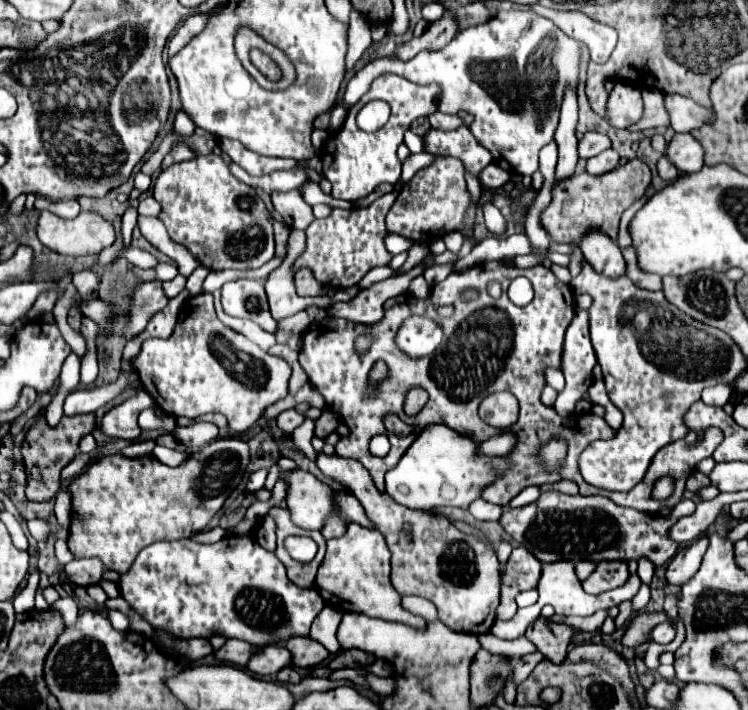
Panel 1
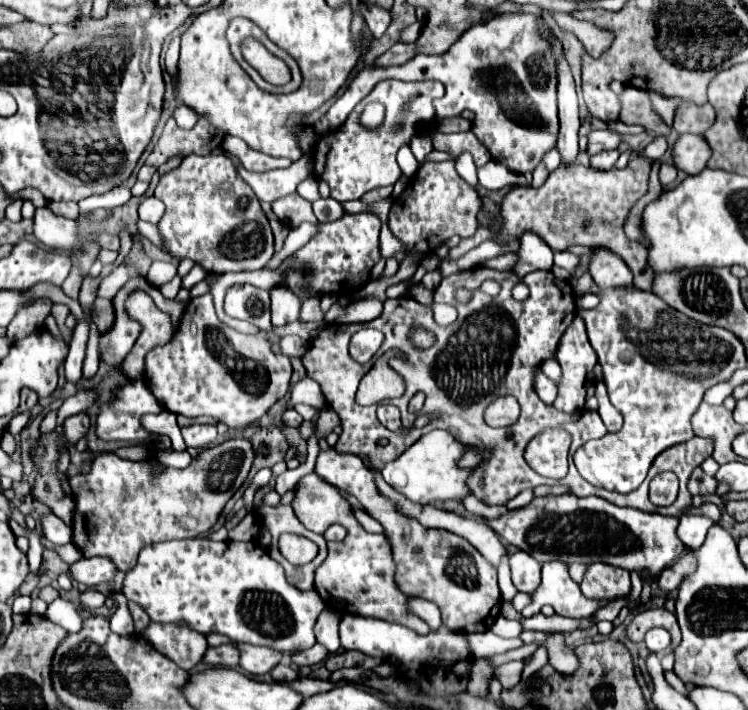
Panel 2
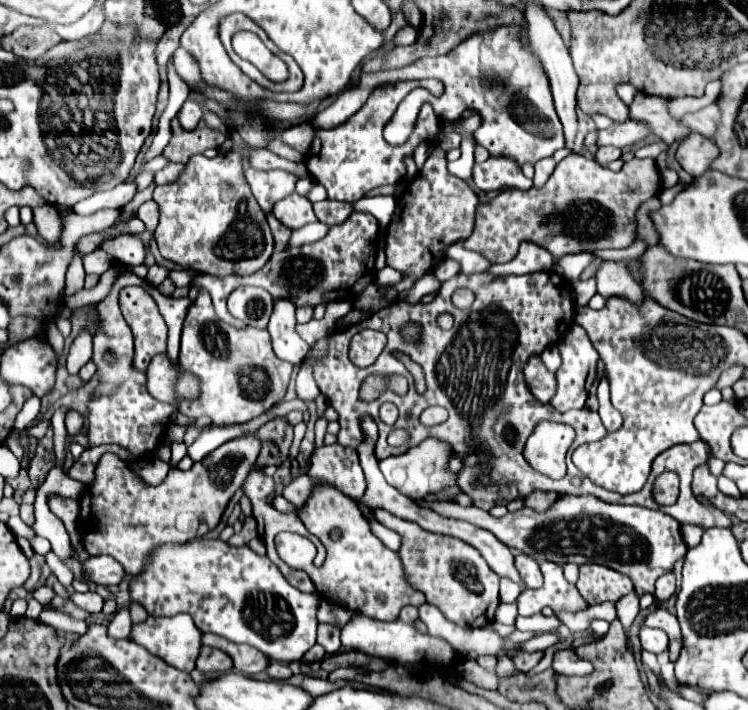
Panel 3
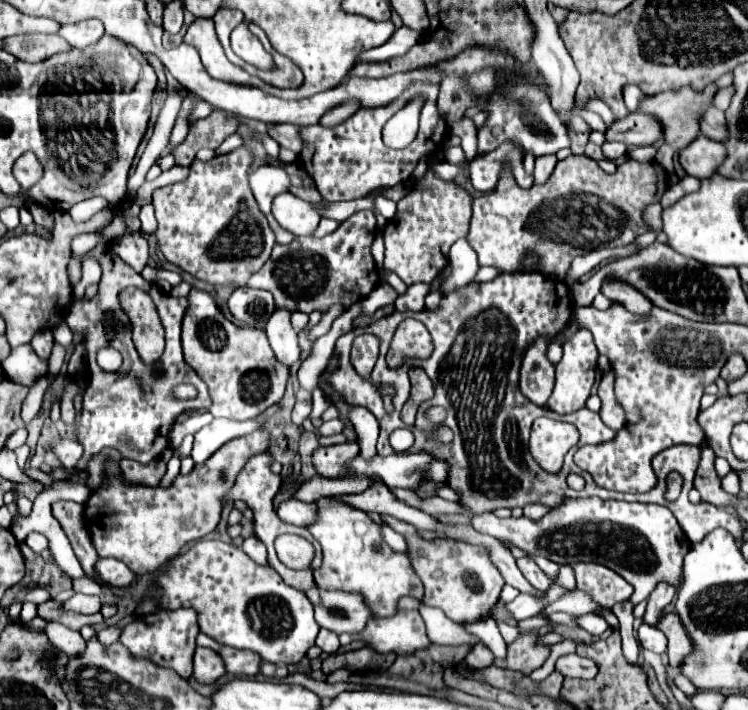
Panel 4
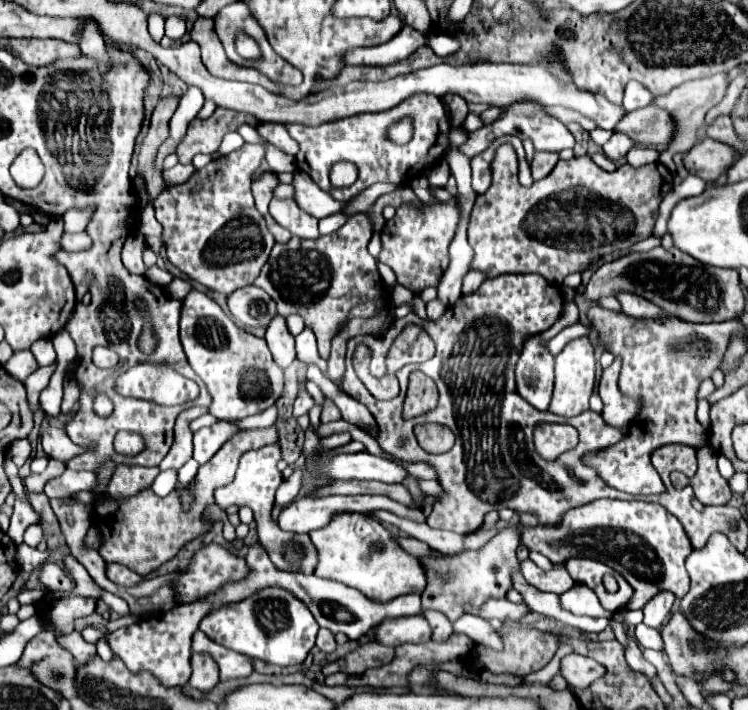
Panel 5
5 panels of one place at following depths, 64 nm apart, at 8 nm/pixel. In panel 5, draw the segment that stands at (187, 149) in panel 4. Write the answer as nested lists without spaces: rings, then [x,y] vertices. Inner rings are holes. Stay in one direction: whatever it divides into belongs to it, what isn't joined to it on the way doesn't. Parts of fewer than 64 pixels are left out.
[[[216,108],[212,116],[207,119],[195,118],[188,127],[186,138],[180,142],[176,154],[180,164],[190,164],[198,152],[214,154],[224,138],[226,132],[236,130],[242,124],[242,116],[252,119],[251,125],[256,125],[256,119],[250,114],[244,114],[226,108]]]

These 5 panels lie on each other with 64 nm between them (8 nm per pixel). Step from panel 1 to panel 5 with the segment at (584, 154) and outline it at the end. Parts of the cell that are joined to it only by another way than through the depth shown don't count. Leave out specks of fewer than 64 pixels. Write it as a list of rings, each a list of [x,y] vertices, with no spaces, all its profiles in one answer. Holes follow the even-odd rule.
[[[646,106],[624,114],[624,120],[616,124],[614,132],[624,132],[632,140],[636,140],[638,146],[668,146],[674,134],[674,124],[664,110],[656,106]]]

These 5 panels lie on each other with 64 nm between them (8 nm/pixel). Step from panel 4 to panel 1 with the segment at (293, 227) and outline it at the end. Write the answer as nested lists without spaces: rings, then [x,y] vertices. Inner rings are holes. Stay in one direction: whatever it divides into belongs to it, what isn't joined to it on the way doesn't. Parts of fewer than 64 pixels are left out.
[[[300,188],[290,192],[272,192],[272,204],[282,214],[284,224],[290,228],[306,230],[314,222],[312,206],[304,202]]]

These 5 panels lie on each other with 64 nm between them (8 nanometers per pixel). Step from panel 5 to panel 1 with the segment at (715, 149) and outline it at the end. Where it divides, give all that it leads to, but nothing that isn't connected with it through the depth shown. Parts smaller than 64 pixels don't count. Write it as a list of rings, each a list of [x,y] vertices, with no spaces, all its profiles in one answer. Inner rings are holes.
[[[674,134],[666,146],[666,158],[680,172],[696,172],[704,164],[704,148],[692,134]]]

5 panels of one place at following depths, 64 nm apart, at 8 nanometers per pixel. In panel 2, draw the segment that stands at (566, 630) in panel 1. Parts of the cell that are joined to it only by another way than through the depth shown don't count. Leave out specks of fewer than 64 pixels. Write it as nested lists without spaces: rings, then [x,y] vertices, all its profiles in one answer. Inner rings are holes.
[[[524,630],[520,636],[526,644],[538,644],[546,648],[550,664],[562,672],[562,674],[572,674],[578,668],[578,658],[574,652],[566,646],[564,634],[562,632],[536,632],[536,630]]]

